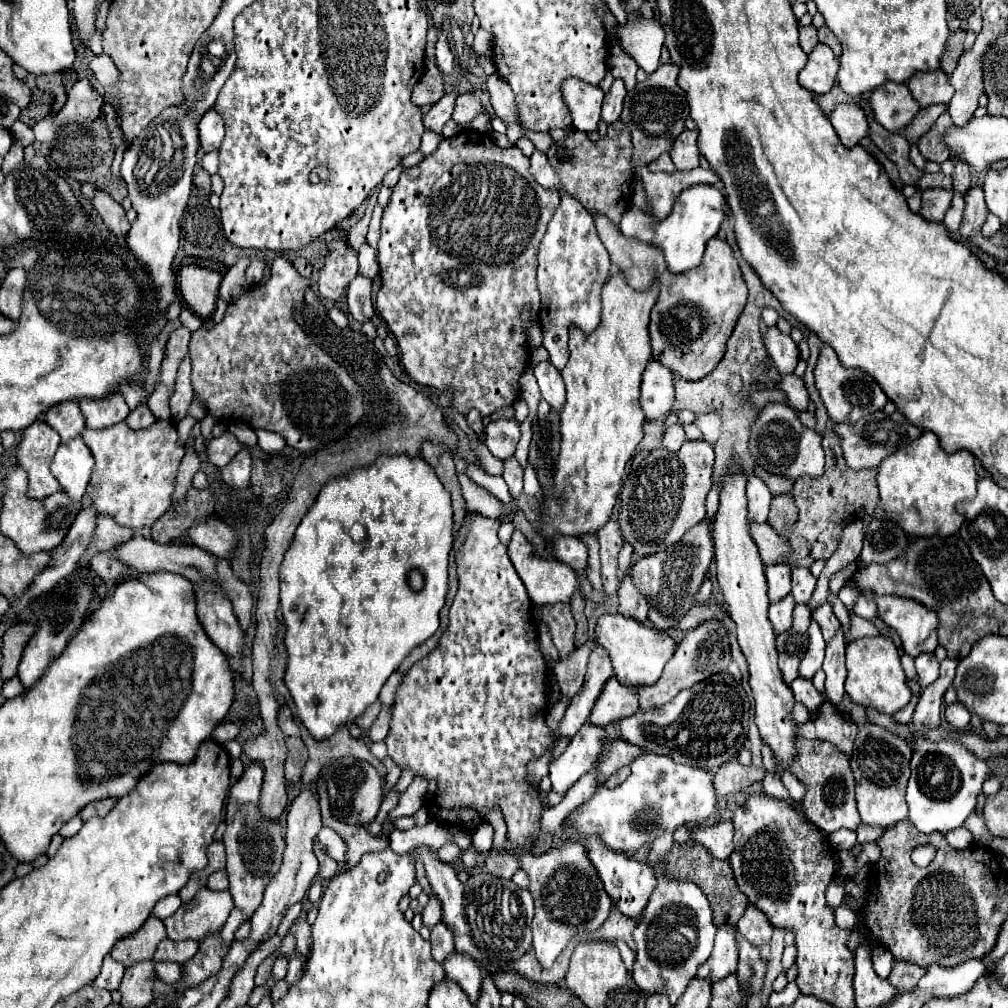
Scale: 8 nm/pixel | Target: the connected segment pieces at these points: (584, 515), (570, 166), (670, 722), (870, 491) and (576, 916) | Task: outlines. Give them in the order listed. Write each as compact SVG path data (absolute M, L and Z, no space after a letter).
M624 271L612 273L602 289L602 321L600 325L584 335L578 327L570 327L570 361L562 369L566 383L566 405L560 413L562 445L554 469L554 497L546 499L540 515L540 531L550 541L556 533L562 535L584 535L598 531L612 515L618 491L622 487L622 475L626 463L632 459L638 443L644 437L644 411L640 407L640 381L642 373L652 359L648 321L650 309L658 299L656 283L648 291L636 291L628 285Z
M618 119L618 123L610 123L608 133L598 141L590 141L588 135L582 133L582 131L572 131L564 139L554 141L546 155L548 155L548 161L552 163L552 167L558 169L560 179L564 183L564 189L574 199L578 199L588 211L602 211L608 219L612 219L612 223L620 223L620 217L622 217L624 209L630 203L628 187L630 187L632 175L634 175L632 173L632 139L630 139L630 131L620 119Z
M722 671L686 691L680 691L670 703L658 709L646 713L638 711L632 717L620 719L620 731L624 741L636 743L646 751L668 755L678 763L714 769L734 759L740 751L748 735L748 717L750 701L742 683L728 671Z
M828 421L822 447L826 451L824 475L818 479L800 477L796 479L792 489L792 497L796 501L800 515L792 529L792 535L790 537L782 535L782 539L788 541L792 547L792 555L788 557L788 565L792 567L810 567L816 559L828 559L836 551L836 545L840 541L840 531L848 523L864 515L874 515L878 503L878 485L874 471L872 469L852 471L850 467L846 467L840 449L840 439L832 433L832 421Z
M562 841L544 855L520 853L520 867L530 877L530 893L534 897L536 913L532 921L534 951L544 967L552 967L556 957L566 949L572 937L586 931L596 931L608 919L612 899L602 887L594 865L588 863L586 849L576 841Z

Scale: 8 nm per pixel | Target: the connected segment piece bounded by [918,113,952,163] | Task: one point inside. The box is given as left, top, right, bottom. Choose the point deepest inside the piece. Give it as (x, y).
(931, 145)

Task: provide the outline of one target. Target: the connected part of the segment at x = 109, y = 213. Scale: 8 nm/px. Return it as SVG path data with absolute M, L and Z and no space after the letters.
M100 191L94 199L92 199L98 215L102 217L104 225L108 227L110 233L114 233L116 237L126 237L130 231L130 223L126 219L126 211L120 203L116 203L106 191Z

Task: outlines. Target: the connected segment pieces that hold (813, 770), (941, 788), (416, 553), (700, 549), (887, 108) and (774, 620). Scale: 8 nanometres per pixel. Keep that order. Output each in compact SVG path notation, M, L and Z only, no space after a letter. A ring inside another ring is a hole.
M798 737L796 749L798 749L798 757L792 763L790 773L794 773L806 785L806 797L802 801L802 807L810 817L810 821L824 833L842 827L856 829L860 825L860 815L854 801L854 777L848 757L826 741L816 741L816 739L810 741L804 737Z
M916 739L912 743L912 777L908 783L906 801L910 807L908 819L920 833L946 833L950 829L962 827L968 815L976 809L978 795L982 793L982 785L990 775L990 765L984 759L978 759L968 747L964 747L956 739Z
M394 455L394 457L380 457L370 467L352 471L350 475L344 475L340 479L332 479L322 487L318 493L314 505L300 521L300 527L296 529L296 535L292 539L292 547L288 547L282 567L280 567L280 603L282 613L286 621L286 647L288 647L288 669L286 669L286 687L290 689L294 703L298 707L298 717L308 727L314 739L326 739L334 735L334 731L344 725L352 723L358 715L364 713L368 705L372 705L386 679L394 673L394 669L402 663L402 659L420 643L424 643L428 637L432 637L440 625L440 609L446 601L448 591L448 555L454 543L452 537L452 505L450 505L450 493L444 489L444 485L438 481L434 469L420 457L406 457L406 455ZM420 571L424 585L420 591L414 591L408 583L410 573Z
M698 523L692 531L684 533L680 543L668 547L650 557L634 559L628 575L634 583L638 583L638 591L648 599L650 611L648 621L656 629L676 629L678 621L694 607L696 593L706 577L706 571L714 559L714 543L712 543L712 525Z
M888 81L890 85L882 85L872 91L870 105L874 109L876 121L888 131L900 131L911 123L914 115L920 111L920 105L912 97L906 85L898 85Z
M792 595L776 601L776 603L770 603L770 623L772 623L772 629L774 633L782 633L782 631L788 631L790 625L792 625L792 609L794 609L794 599Z

